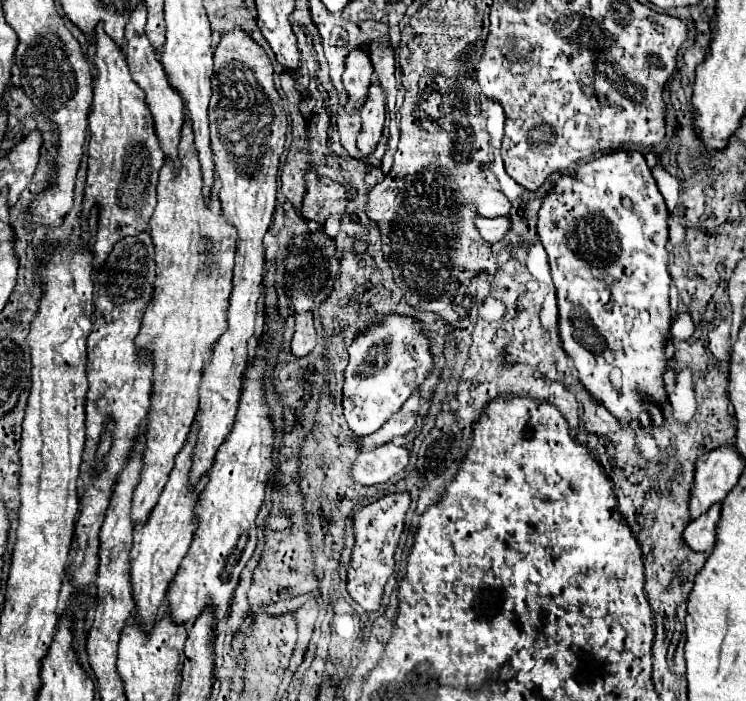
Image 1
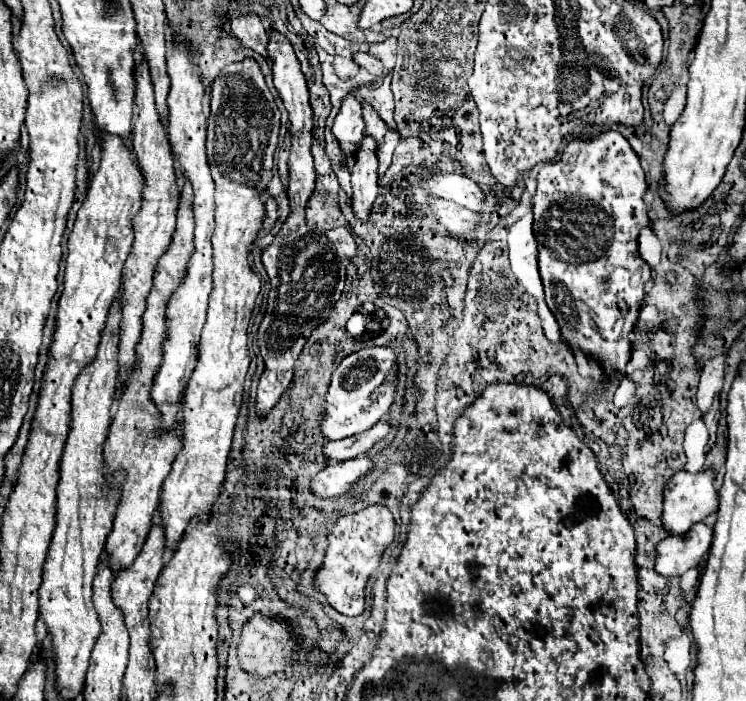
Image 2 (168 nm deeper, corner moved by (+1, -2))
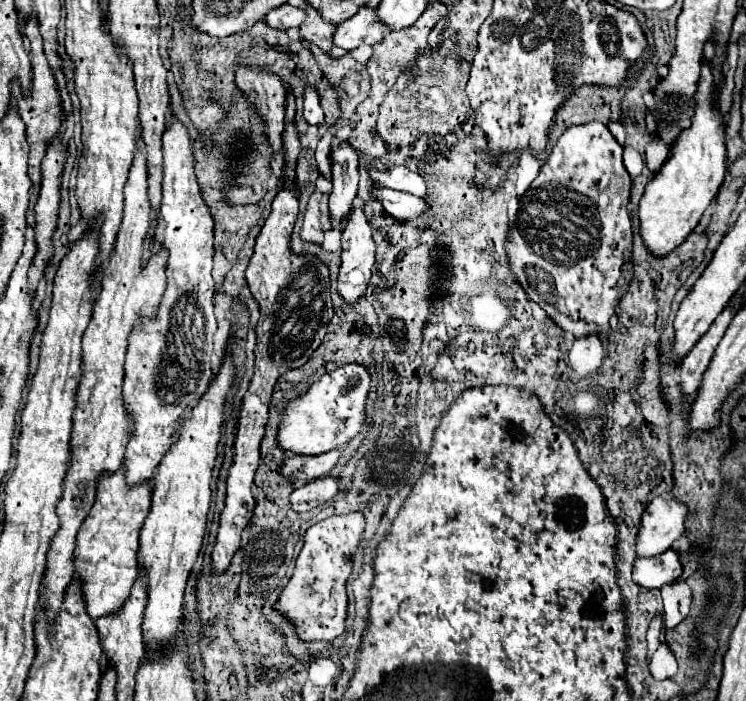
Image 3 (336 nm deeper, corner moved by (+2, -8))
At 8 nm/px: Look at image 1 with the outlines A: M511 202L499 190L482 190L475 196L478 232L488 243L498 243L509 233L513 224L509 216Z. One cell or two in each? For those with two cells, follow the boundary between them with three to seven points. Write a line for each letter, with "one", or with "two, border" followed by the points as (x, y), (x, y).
A: two, border (479, 216), (494, 216), (508, 216)

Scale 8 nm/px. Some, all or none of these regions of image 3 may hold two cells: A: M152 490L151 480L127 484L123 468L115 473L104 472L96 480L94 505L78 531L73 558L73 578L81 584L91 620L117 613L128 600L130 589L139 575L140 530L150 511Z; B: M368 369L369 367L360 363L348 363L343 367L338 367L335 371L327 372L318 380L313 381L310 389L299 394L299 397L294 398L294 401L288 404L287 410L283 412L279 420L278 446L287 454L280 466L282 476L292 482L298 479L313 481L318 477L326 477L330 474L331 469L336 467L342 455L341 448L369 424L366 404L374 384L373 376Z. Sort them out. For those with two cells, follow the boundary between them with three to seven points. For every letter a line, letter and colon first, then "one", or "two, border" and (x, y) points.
A: one
B: two, border (340, 448), (333, 448), (317, 455), (287, 454)

